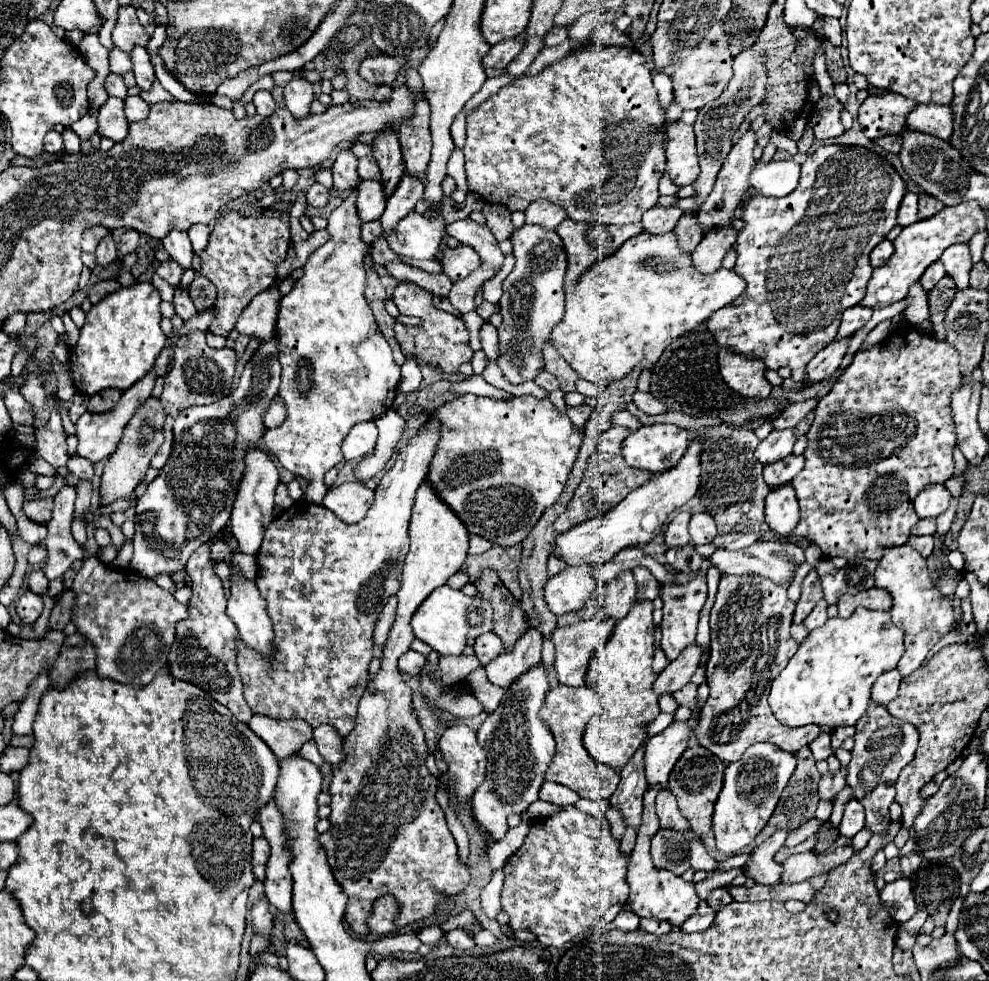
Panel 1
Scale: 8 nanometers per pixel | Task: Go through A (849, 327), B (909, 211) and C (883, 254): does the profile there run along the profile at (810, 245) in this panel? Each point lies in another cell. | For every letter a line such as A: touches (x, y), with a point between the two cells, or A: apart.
A: touches (841, 318)
B: touches (898, 207)
C: touches (871, 251)

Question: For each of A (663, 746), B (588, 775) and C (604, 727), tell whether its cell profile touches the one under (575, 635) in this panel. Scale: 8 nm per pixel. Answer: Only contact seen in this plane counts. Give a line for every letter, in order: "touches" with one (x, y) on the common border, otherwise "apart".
A: apart
B: touches (571, 685)
C: touches (597, 652)

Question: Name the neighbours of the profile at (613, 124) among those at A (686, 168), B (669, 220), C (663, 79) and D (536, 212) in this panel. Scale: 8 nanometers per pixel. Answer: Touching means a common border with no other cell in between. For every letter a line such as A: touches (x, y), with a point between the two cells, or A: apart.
A: touches (664, 147)
B: touches (645, 212)
C: touches (656, 90)
D: touches (549, 201)

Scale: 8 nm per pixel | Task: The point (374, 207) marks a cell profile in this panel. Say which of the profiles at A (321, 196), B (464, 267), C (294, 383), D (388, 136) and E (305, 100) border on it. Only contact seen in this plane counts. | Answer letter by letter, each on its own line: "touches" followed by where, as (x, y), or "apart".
A: apart
B: apart
C: touches (357, 206)
D: touches (383, 191)
E: apart

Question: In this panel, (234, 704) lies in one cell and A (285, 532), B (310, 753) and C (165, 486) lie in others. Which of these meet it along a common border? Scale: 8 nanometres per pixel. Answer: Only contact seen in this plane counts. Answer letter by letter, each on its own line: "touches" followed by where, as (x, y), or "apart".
A: touches (240, 677)
B: apart
C: touches (194, 551)

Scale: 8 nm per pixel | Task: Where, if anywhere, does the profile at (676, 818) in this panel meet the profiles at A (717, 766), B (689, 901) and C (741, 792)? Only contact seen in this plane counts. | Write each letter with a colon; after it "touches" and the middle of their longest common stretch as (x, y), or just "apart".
A: touches (679, 808)
B: touches (655, 810)
C: apart

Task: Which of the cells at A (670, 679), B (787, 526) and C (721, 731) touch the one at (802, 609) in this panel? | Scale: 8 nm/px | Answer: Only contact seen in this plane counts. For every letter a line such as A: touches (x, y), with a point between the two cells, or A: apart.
A: apart
B: apart
C: touches (793, 612)

